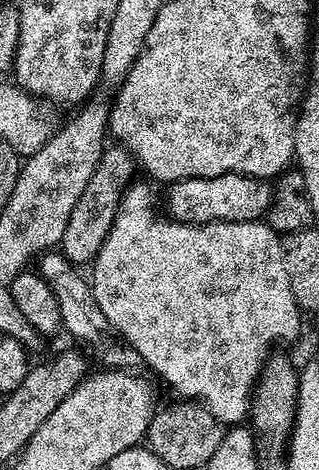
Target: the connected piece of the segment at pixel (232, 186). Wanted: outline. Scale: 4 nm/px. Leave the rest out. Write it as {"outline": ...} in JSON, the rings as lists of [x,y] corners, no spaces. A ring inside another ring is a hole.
{"outline":[[[246,174],[184,178],[182,182],[172,183],[166,190],[169,191],[165,198],[163,194],[163,206],[168,217],[192,226],[208,222],[259,222],[268,215],[269,206],[273,203],[273,186],[266,179]]]}

